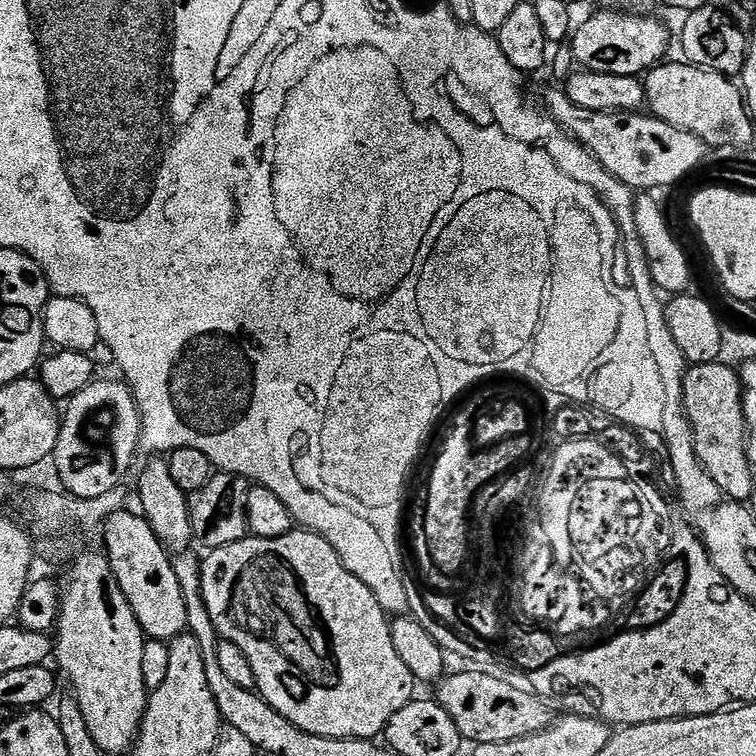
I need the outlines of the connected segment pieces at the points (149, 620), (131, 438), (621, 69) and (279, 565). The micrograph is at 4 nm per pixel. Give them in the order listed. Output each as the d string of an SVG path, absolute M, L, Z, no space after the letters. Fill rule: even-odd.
M116 512L103 521L103 551L145 637L170 642L175 636L185 635L188 626L186 598L182 598L182 586L178 586L178 574L174 574L169 549L160 543L143 515L133 512Z
M93 379L78 394L74 394L71 400L67 401L62 412L60 421L60 433L54 453L56 460L56 472L60 480L65 484L63 487L78 499L88 499L97 502L107 492L116 488L116 468L128 468L132 464L132 455L136 448L141 447L140 443L140 411L136 405L136 399L128 389L127 383L116 380Z
M597 11L597 16L592 16L584 25L575 29L571 37L572 56L577 60L581 69L602 74L622 74L643 77L645 73L656 67L665 59L668 52L668 28L648 16L629 16L627 12Z
M293 530L281 540L267 540L249 535L247 538L234 542L230 546L213 548L203 557L200 565L200 577L202 578L202 598L206 602L206 610L210 614L210 622L214 622L216 633L223 639L234 642L242 654L250 662L250 670L254 670L255 691L259 692L260 697L268 703L282 718L294 722L298 730L306 730L306 734L318 734L326 738L362 738L363 740L376 740L383 733L385 726L417 695L416 687L418 681L416 677L406 670L406 662L398 658L398 650L394 650L394 638L392 637L392 625L389 613L382 610L378 598L342 562L342 558L322 538L317 532L307 530Z

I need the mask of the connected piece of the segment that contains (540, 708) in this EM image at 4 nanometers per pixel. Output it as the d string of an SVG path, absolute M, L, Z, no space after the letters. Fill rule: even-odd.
M472 670L476 672L456 672L445 675L439 681L440 689L434 693L437 704L441 704L454 718L454 726L458 726L461 736L473 745L490 742L510 742L518 738L533 736L543 732L553 723L554 715L549 701L535 691L527 692L519 688L512 678L496 676L489 670Z

